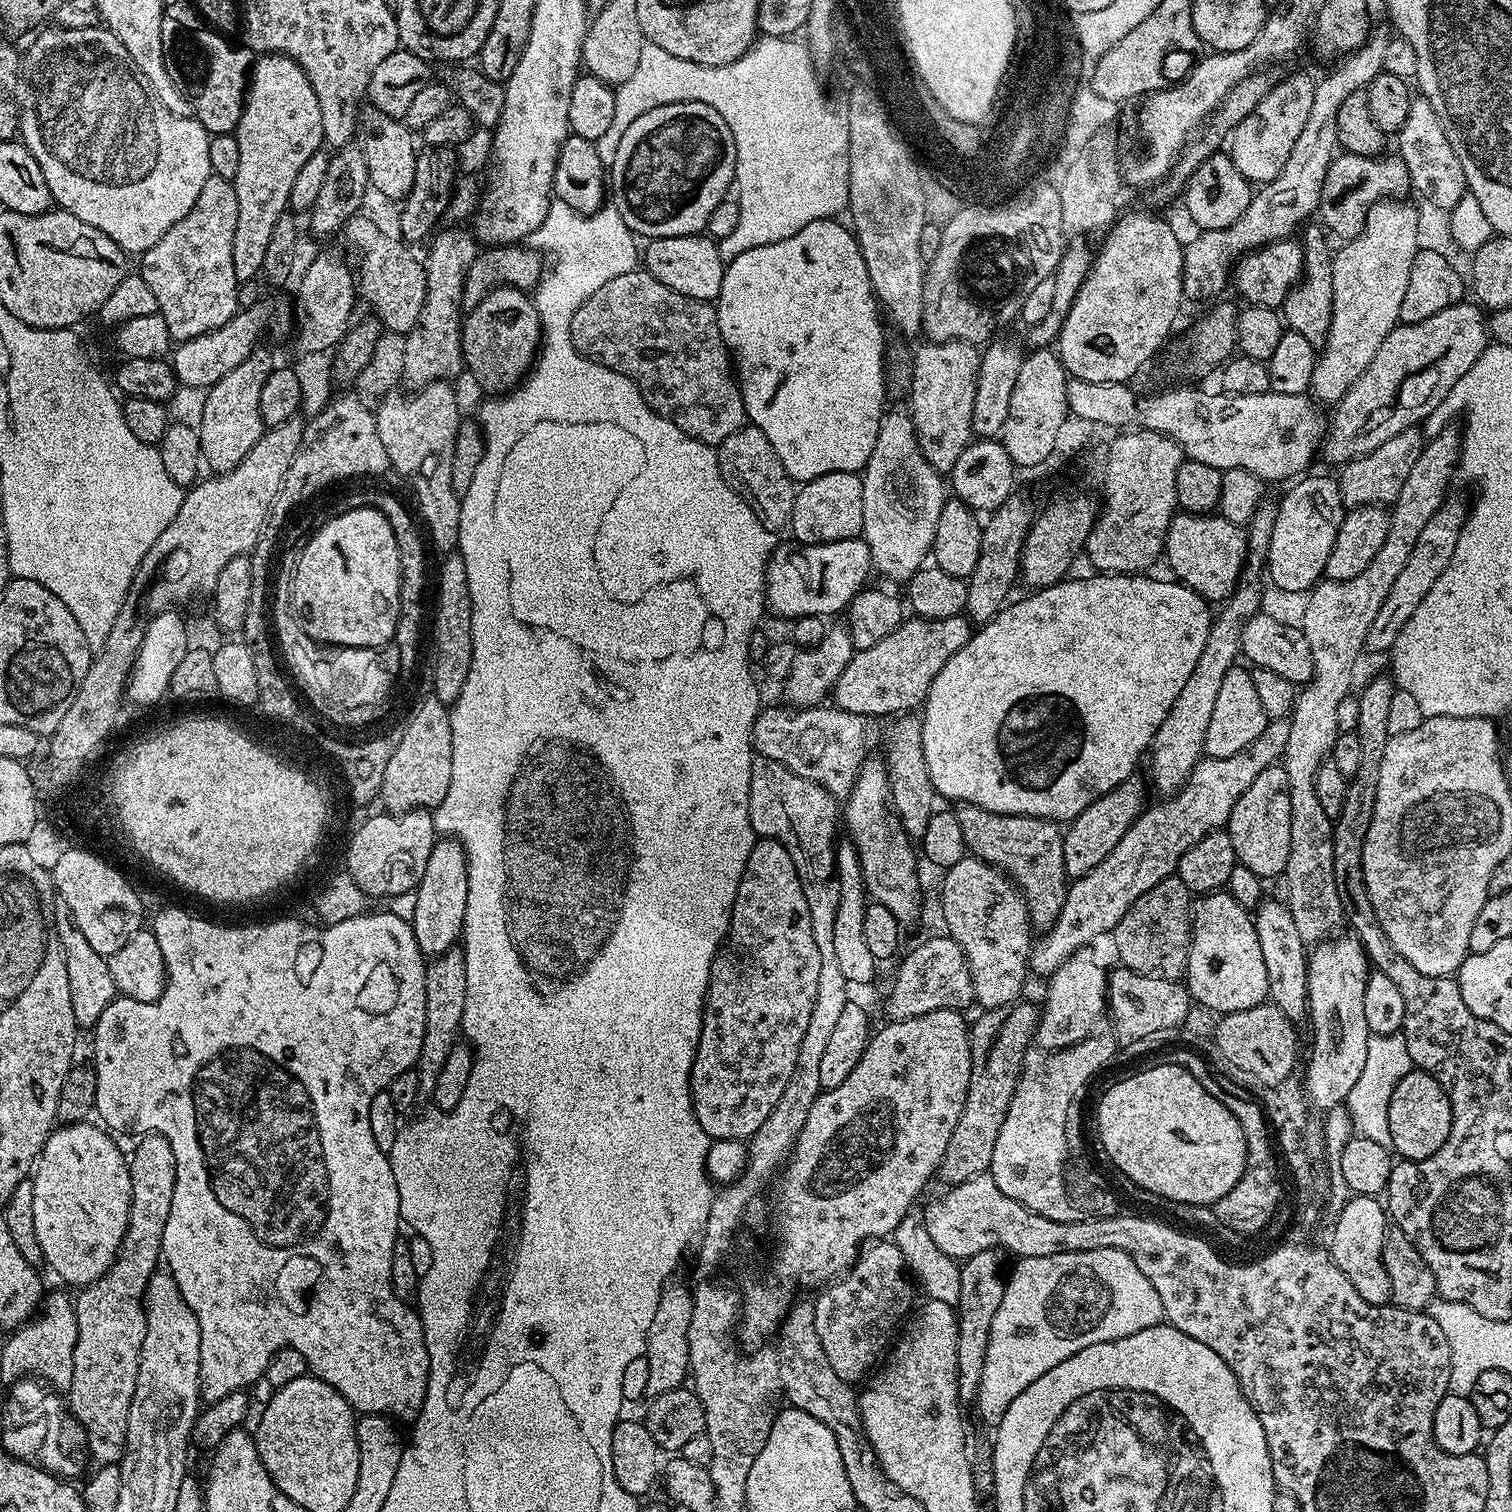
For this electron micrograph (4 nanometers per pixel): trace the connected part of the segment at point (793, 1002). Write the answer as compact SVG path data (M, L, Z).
M757 839L755 846L750 850L750 858L746 858L742 882L738 882L738 894L734 898L732 923L727 937L710 966L700 1041L692 1063L692 1109L698 1118L698 1126L702 1126L702 1130L706 1130L706 1134L712 1140L747 1141L756 1133L758 1126L762 1126L762 1122L770 1118L774 1106L778 1106L778 1098L782 1098L782 1090L786 1090L786 1082L790 1082L790 1074L794 1074L794 1062L798 1062L798 1046L802 1046L802 1037L806 1035L806 1026L810 1023L810 1013L814 1011L814 998L818 998L818 973L821 966L822 958L818 958L814 930L810 930L810 906L806 906L806 894L802 894L802 882L798 878L798 870L794 870L794 858L790 858L786 846L782 846L776 840Z

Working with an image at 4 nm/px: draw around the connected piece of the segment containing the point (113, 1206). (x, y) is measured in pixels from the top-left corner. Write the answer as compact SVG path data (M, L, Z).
M92 1123L64 1124L53 1130L40 1151L31 1177L34 1186L34 1234L38 1234L38 1246L42 1246L43 1263L49 1264L66 1283L75 1286L93 1284L107 1274L109 1266L116 1261L128 1229L132 1201L126 1152L111 1140L113 1137L99 1123Z

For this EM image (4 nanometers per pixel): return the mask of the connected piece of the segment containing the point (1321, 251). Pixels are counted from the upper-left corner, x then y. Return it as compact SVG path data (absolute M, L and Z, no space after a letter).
M1309 223L1303 229L1305 232L1304 236L1302 235L1304 274L1286 294L1282 305L1282 319L1291 331L1302 334L1302 338L1306 338L1306 342L1320 346L1328 338L1330 318L1332 317L1332 303L1334 302L1332 257L1334 252L1331 247L1328 249L1329 237L1326 235L1325 229L1319 223L1311 224Z

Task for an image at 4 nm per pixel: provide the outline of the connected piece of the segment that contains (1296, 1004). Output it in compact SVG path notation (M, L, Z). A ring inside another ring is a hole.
M1265 898L1254 909L1258 947L1262 950L1262 959L1266 965L1268 1000L1286 1018L1293 1022L1308 1020L1308 953L1302 934L1298 934L1298 925L1290 914L1283 899Z

